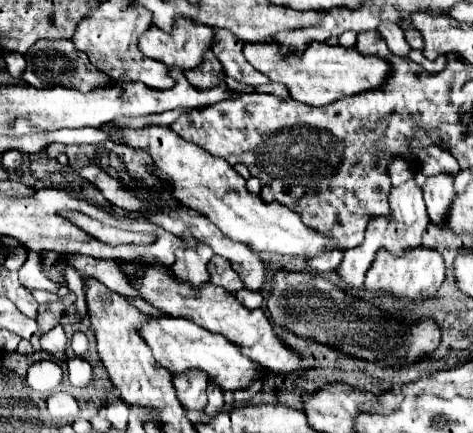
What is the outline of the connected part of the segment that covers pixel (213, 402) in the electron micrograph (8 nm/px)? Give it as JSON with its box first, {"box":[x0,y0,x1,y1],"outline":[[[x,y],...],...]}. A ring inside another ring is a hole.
{"box":[206,385,224,413],"outline":[[[208,385],[208,407],[206,413],[218,413],[224,407],[222,391],[216,385]]]}

